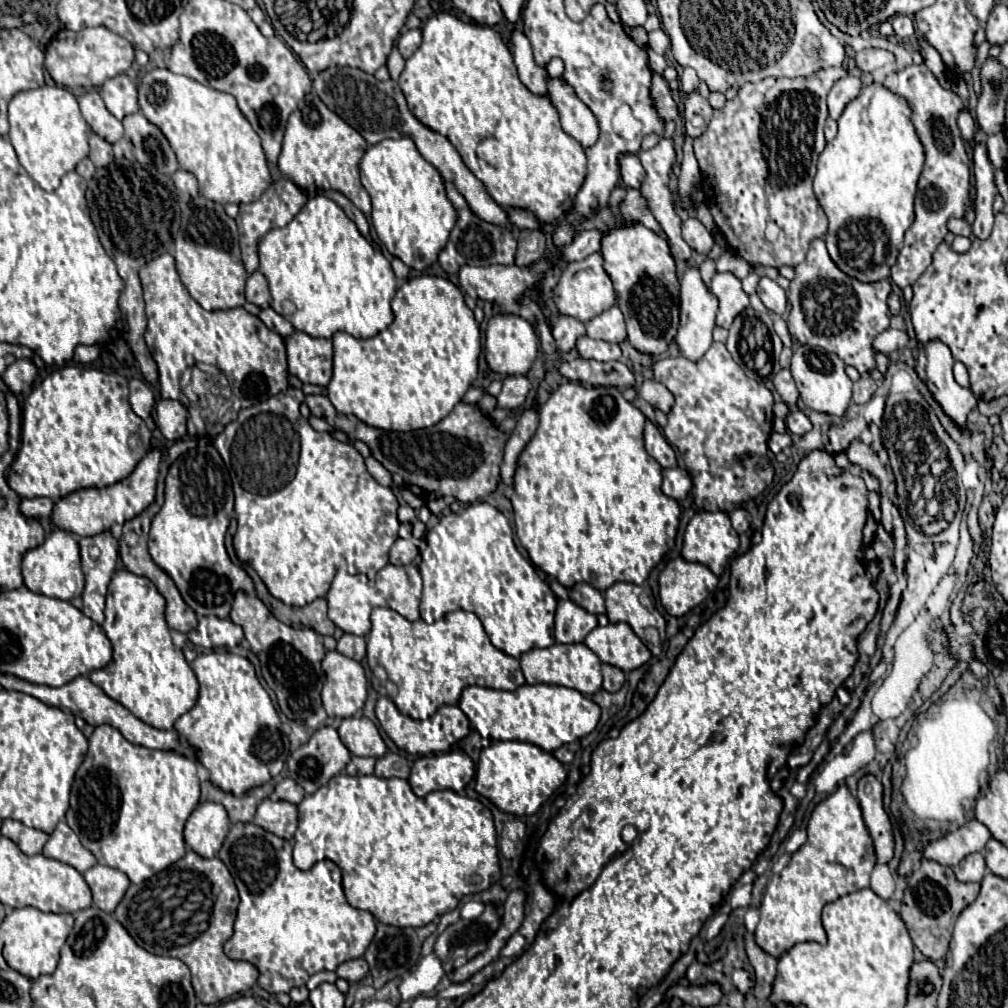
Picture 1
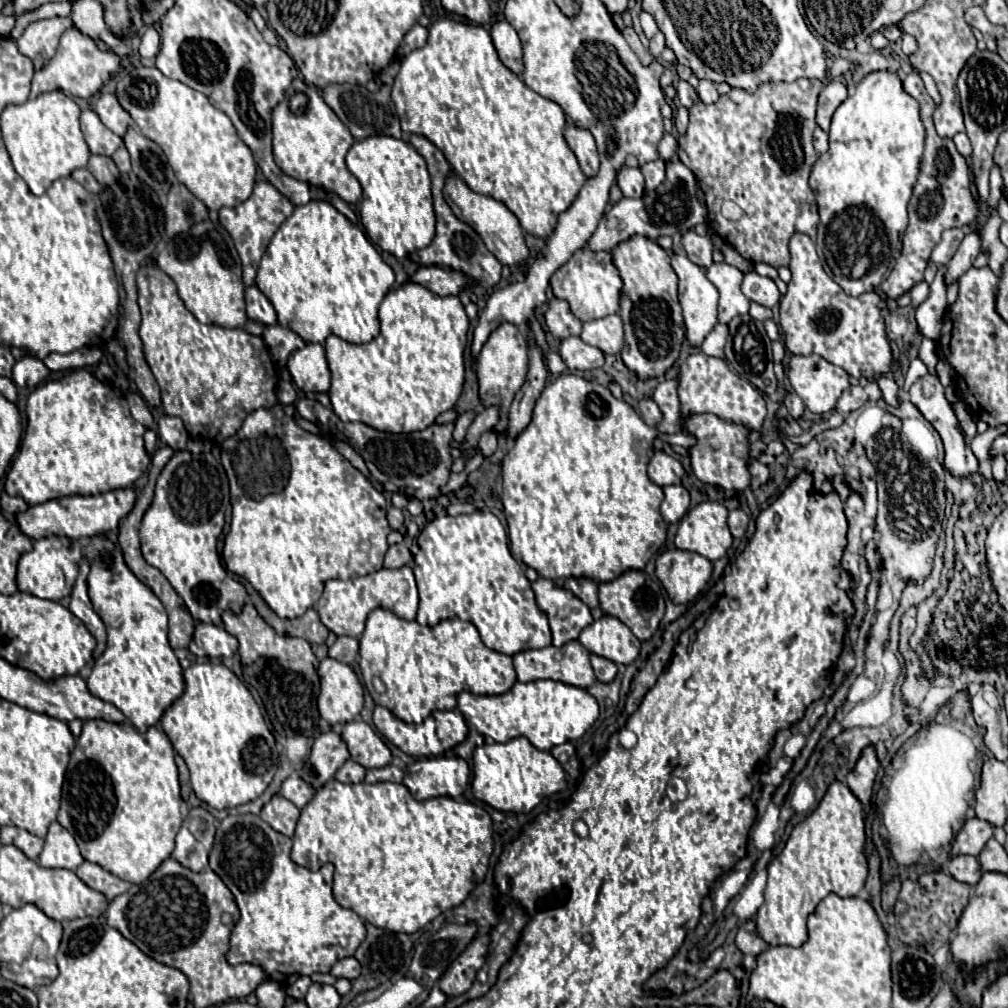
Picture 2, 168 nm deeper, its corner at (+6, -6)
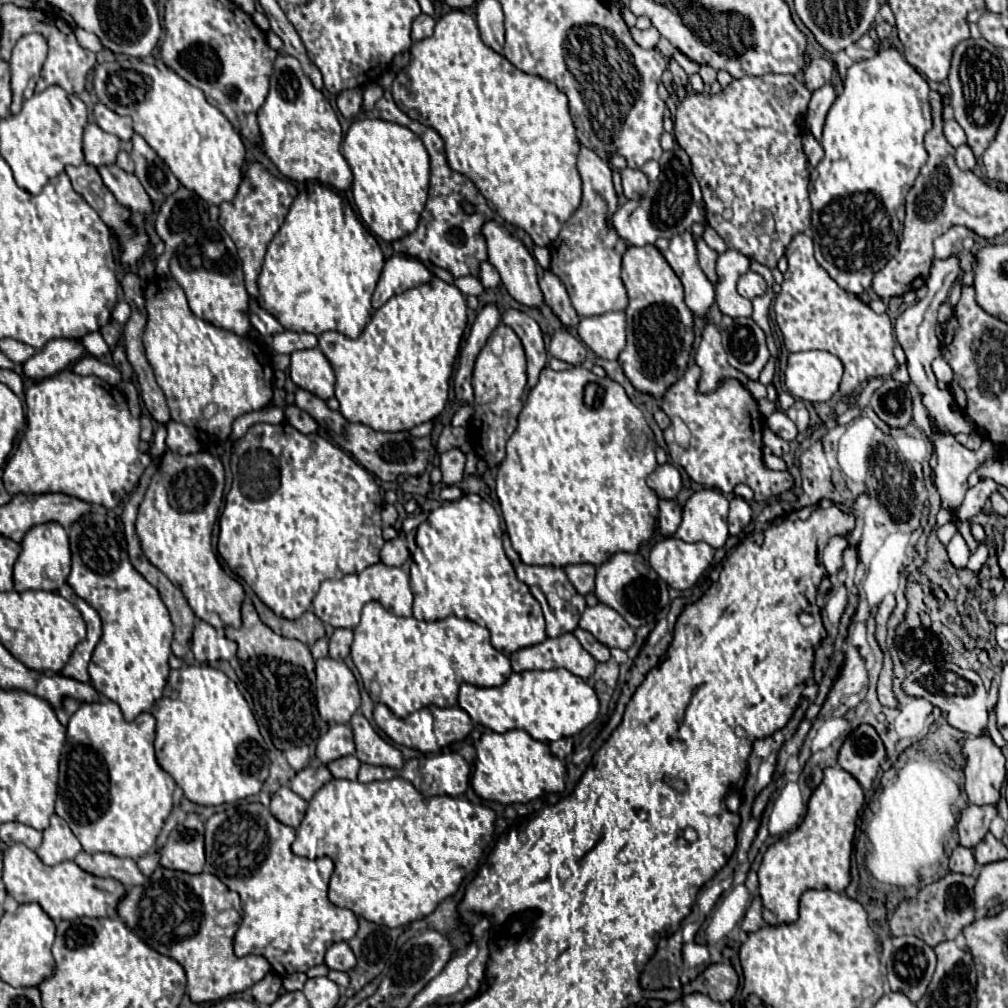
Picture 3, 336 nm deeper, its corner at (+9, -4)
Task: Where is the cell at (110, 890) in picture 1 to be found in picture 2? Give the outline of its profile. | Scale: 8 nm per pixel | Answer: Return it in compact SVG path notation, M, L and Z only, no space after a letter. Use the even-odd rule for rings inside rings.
M84 861L78 869L76 875L94 891L102 893L106 897L106 901L112 901L116 895L122 895L124 891L128 891L128 887L132 887L132 883L118 879L116 875L108 873L106 869Z

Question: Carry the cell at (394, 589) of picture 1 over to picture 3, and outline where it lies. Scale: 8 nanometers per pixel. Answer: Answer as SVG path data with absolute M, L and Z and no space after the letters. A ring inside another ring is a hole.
M383 563L369 565L361 573L355 575L345 575L341 579L333 581L323 581L319 593L313 599L315 615L323 621L337 627L345 629L355 629L359 623L361 609L367 601L379 601L385 609L389 609L393 615L401 617L411 617L411 605L413 605L413 593L410 587L409 574L401 567L387 567Z

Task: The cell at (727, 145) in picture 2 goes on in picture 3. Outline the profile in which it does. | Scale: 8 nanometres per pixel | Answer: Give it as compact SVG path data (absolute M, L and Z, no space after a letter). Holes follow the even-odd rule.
M761 75L761 77L741 77L741 79L733 79L725 89L721 89L719 93L695 93L695 95L687 95L679 105L677 105L677 113L675 113L675 139L679 143L681 149L685 149L685 153L691 157L693 163L693 175L697 177L701 191L703 191L703 201L705 201L705 215L707 215L707 223L723 237L723 241L727 243L727 247L731 249L739 249L741 253L745 253L747 257L767 265L769 269L777 267L777 261L783 257L789 241L805 231L811 225L811 203L809 203L809 165L801 147L801 121L805 117L807 111L807 103L811 99L811 93L807 91L805 85L801 85L793 75ZM725 209L733 211L733 219L725 221L721 217L721 213Z

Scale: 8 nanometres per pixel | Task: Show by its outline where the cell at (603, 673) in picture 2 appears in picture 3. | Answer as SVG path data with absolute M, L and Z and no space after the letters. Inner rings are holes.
M577 627L573 633L575 633L575 637L581 641L581 645L583 645L583 647L585 647L597 661L603 663L603 661L607 661L607 659L611 657L611 655L609 655L609 649L607 649L605 645L601 645L589 631Z

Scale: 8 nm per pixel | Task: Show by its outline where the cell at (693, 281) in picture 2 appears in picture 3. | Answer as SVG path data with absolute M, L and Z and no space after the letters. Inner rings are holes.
M691 231L675 235L663 255L685 287L685 303L697 317L707 317L715 301L715 289L697 263L697 247Z

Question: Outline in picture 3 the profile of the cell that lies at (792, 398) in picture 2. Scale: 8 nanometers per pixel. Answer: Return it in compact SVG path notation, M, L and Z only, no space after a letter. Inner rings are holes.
M797 399L795 405L787 409L787 415L789 415L789 419L797 425L797 429L799 429L801 433L807 431L807 427L809 427L809 411L807 411L807 407L805 407L805 403L803 403L801 399Z

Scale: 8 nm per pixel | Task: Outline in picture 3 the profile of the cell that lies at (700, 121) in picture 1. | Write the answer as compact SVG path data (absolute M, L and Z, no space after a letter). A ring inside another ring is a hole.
M673 57L669 59L669 71L673 73L673 83L675 83L677 87L681 87L681 85L687 85L687 83L689 83L687 73L683 71L683 67L681 67Z

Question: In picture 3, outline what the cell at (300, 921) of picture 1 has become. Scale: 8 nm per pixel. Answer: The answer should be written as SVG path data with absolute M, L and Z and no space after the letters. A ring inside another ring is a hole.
M261 803L225 805L223 811L211 815L205 821L205 871L217 875L231 891L237 891L241 895L243 921L235 935L235 955L263 955L271 963L275 973L281 977L321 965L325 951L333 943L349 941L357 933L357 917L349 909L341 909L328 899L333 861L329 857L319 857L315 860L297 857L291 851L293 841L295 829L277 821L271 811Z

